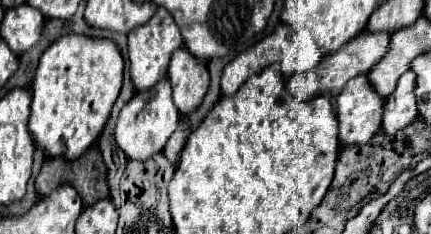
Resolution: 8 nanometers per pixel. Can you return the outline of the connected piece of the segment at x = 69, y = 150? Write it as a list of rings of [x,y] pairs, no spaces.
[[[65,35],[51,43],[47,51],[41,55],[35,79],[31,85],[33,91],[33,103],[31,103],[31,117],[29,117],[29,129],[35,139],[35,143],[45,149],[51,157],[63,157],[63,159],[77,159],[85,153],[85,149],[101,135],[111,107],[121,91],[123,85],[123,69],[125,61],[121,57],[121,51],[117,43],[111,39],[95,39],[85,35]]]

